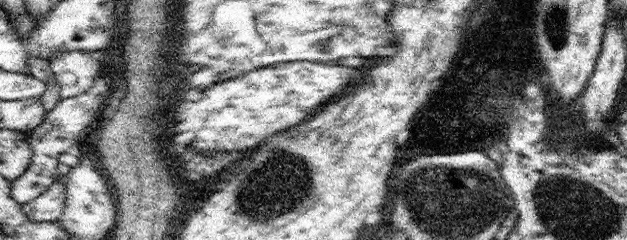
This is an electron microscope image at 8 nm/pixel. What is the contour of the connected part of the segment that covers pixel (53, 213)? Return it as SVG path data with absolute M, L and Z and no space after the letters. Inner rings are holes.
M55 183L49 191L45 191L45 195L35 199L33 203L23 203L23 207L33 221L57 223L65 215L65 209L69 207L67 203L69 203L69 185Z

